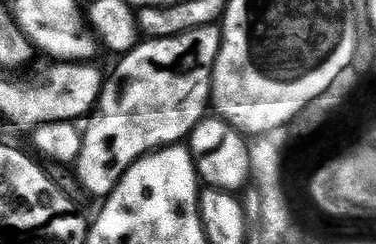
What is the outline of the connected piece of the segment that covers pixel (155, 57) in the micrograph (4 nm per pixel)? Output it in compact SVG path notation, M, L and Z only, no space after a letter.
M217 24L199 26L174 36L145 38L137 47L120 57L117 69L108 73L101 96L84 125L81 138L81 153L75 165L77 180L89 196L110 196L123 174L137 160L160 148L177 146L193 133L198 122L205 119L211 108L213 95L213 67L221 49L221 29Z

